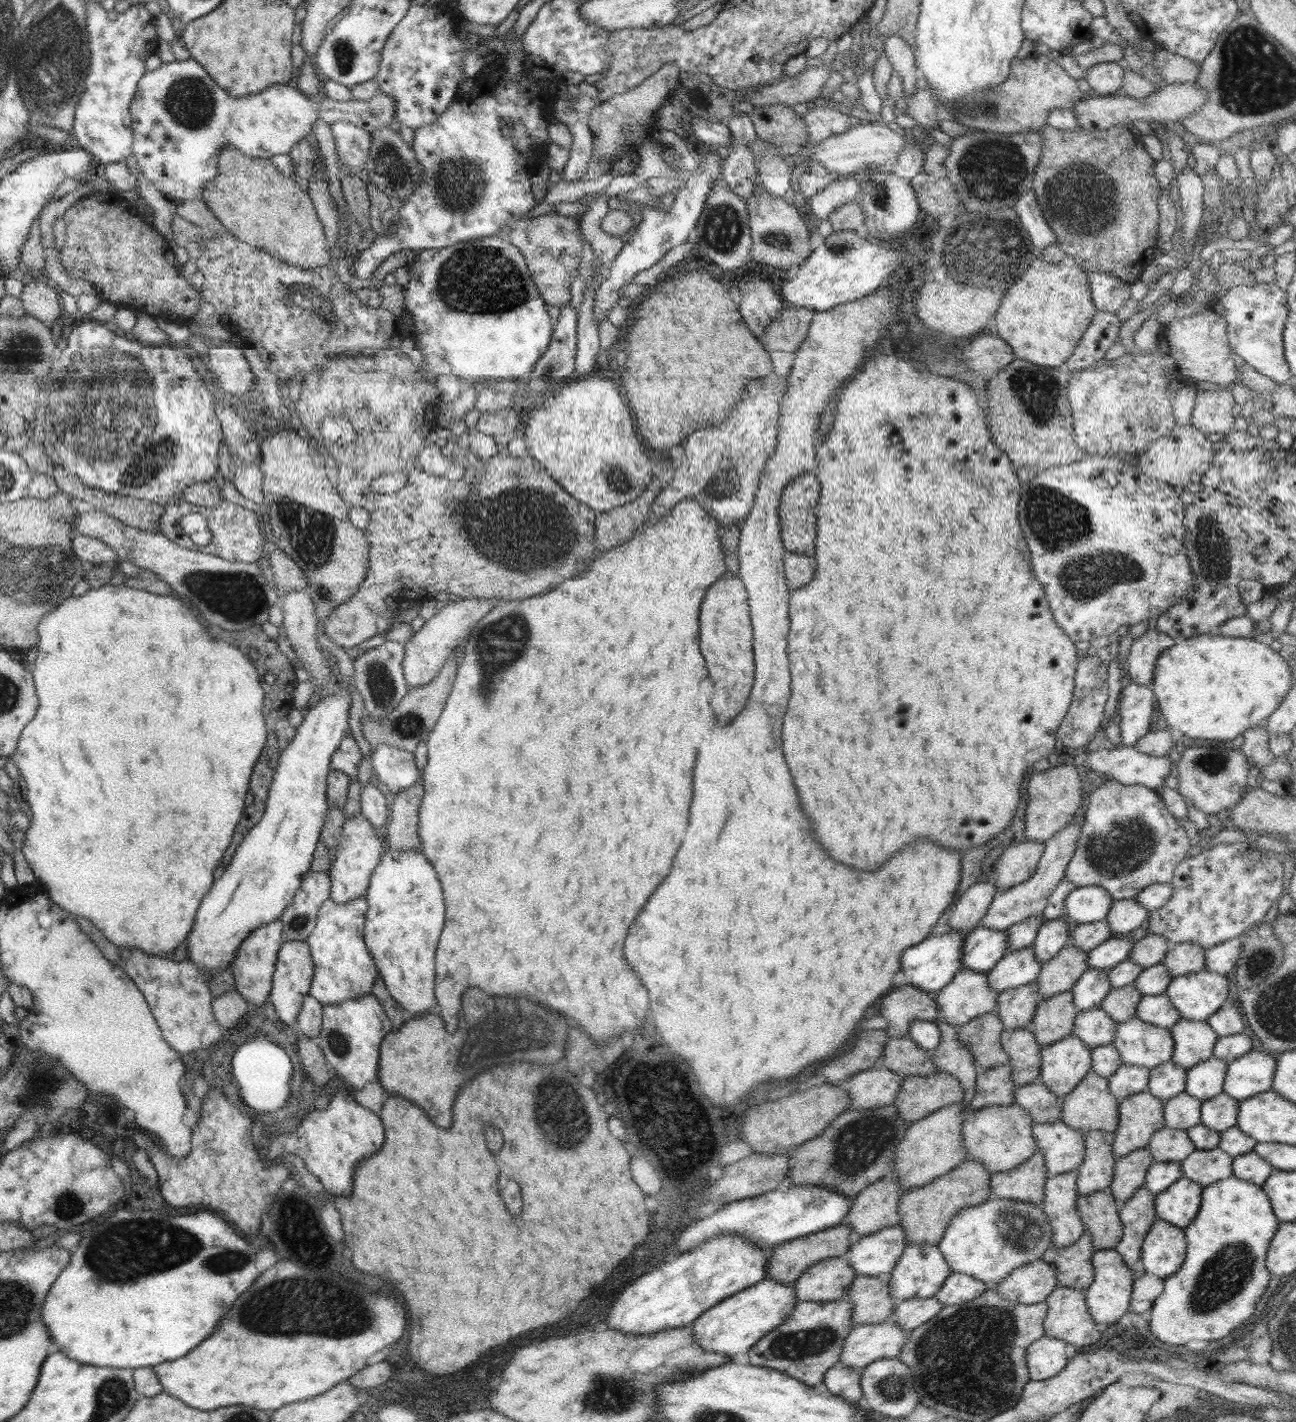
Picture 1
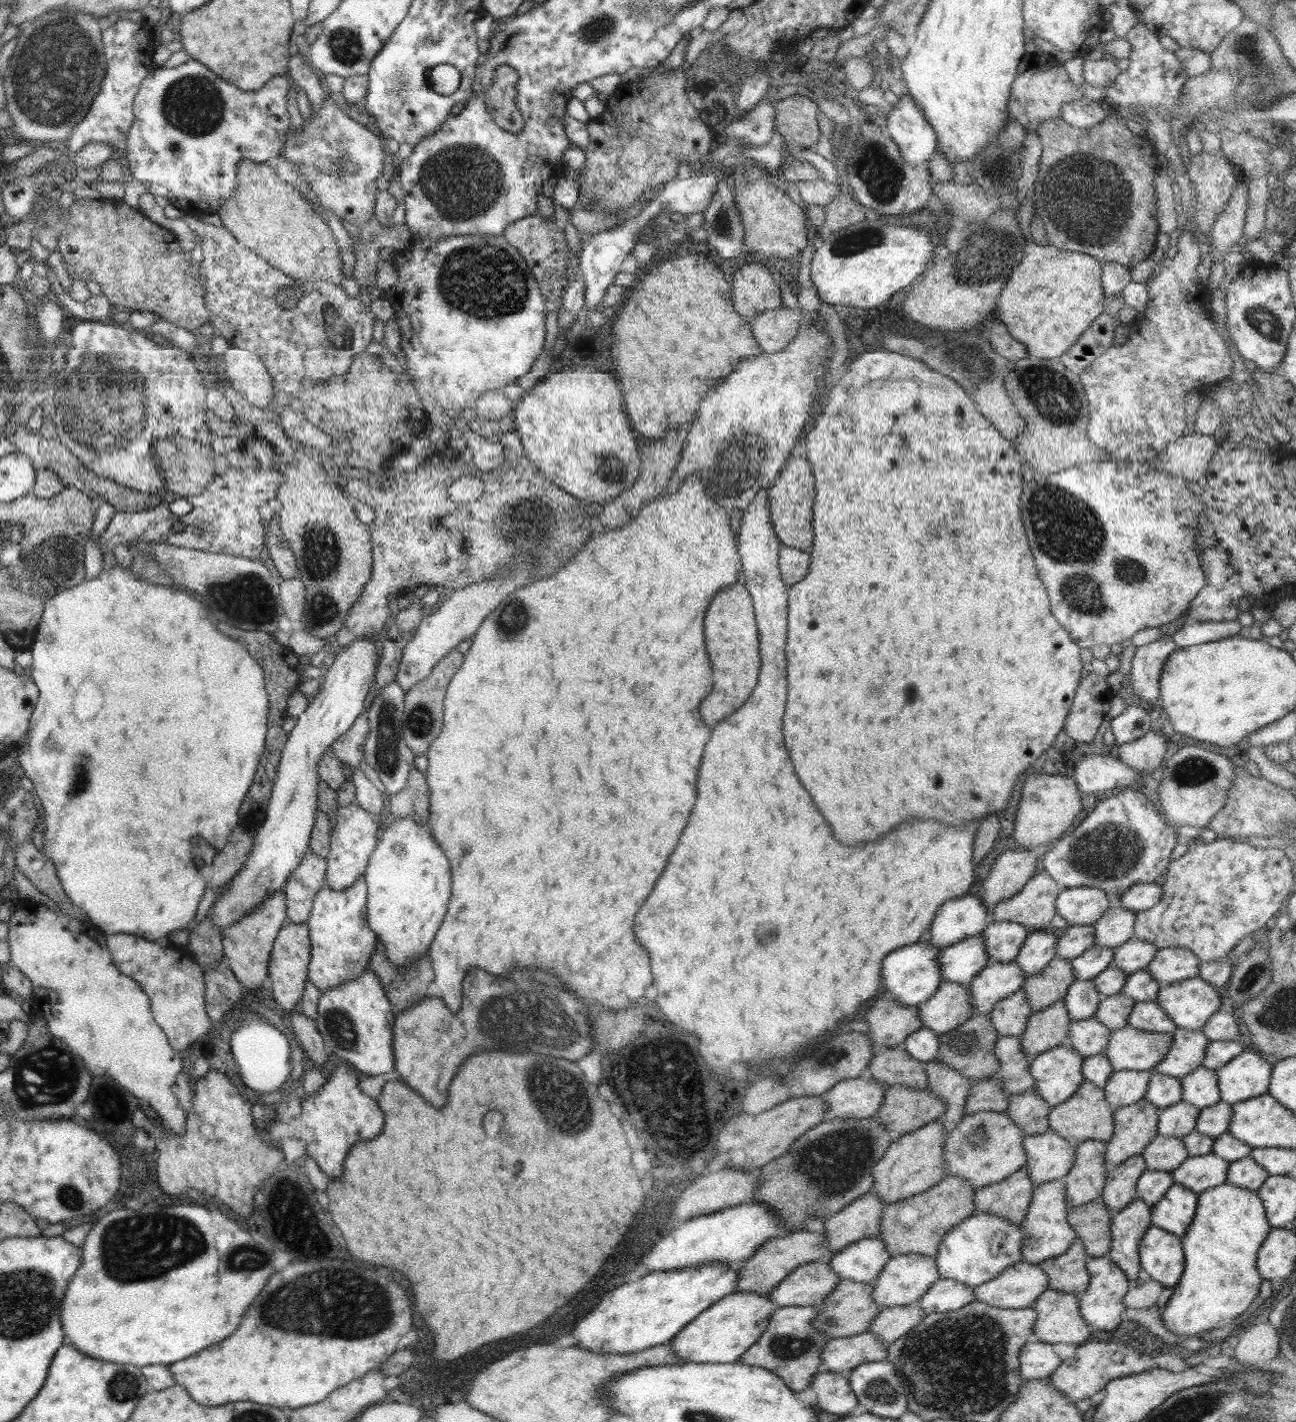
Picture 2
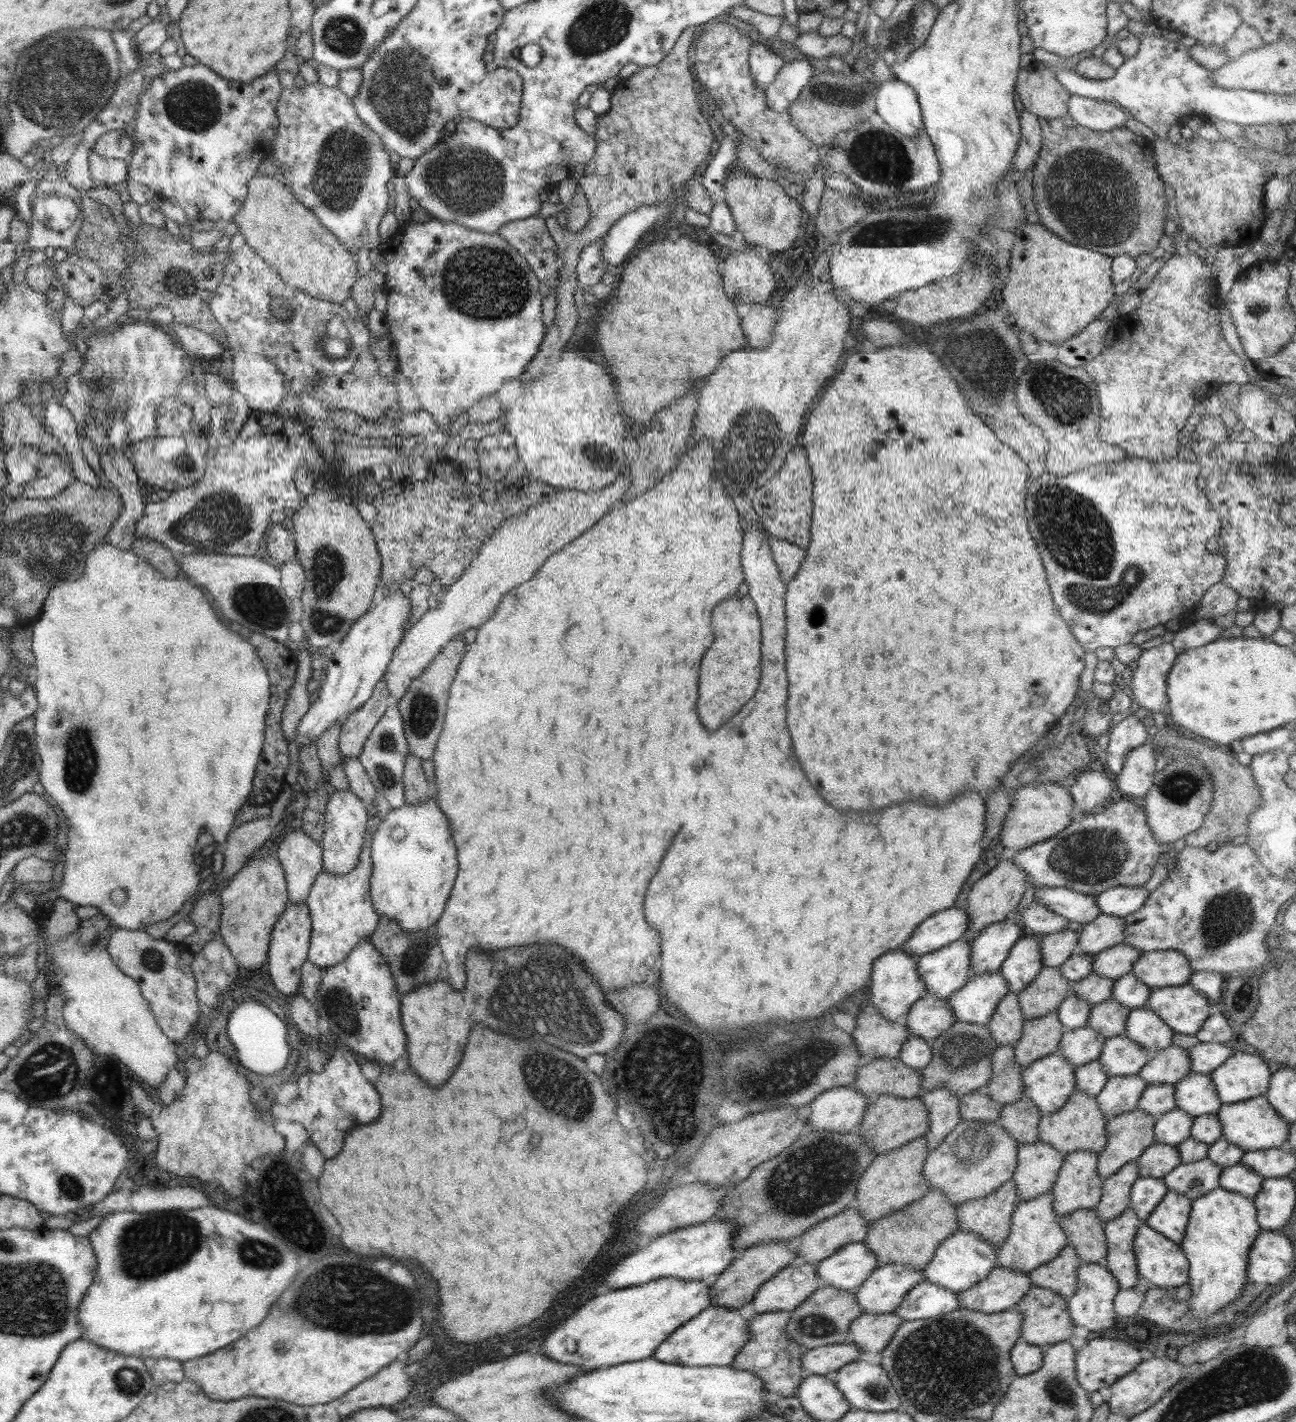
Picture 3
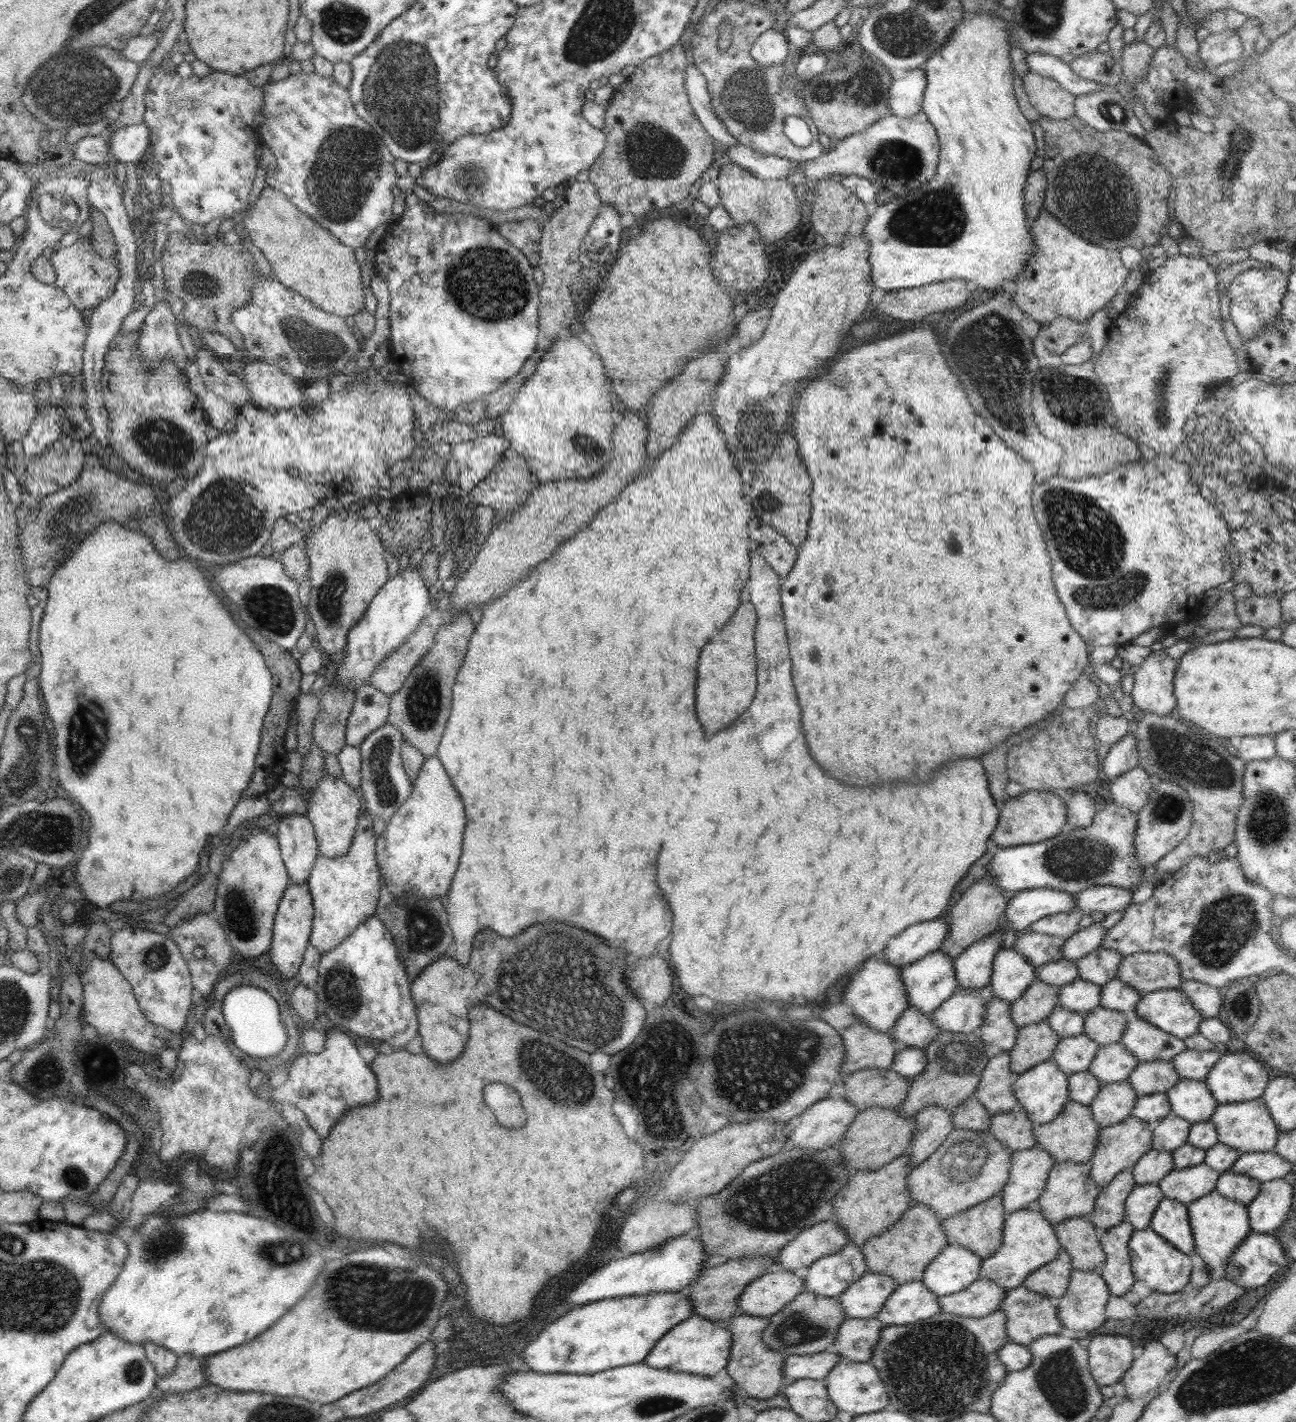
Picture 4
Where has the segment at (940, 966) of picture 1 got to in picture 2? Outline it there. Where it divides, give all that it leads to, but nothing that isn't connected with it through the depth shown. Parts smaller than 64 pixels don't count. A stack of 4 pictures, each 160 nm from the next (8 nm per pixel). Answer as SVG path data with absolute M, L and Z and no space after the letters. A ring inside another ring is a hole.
M920 941L911 945L902 945L901 948L890 952L882 962L882 984L886 992L890 992L895 1001L911 1009L926 1002L936 993L943 980L936 957L938 957L938 949L930 946L928 942Z

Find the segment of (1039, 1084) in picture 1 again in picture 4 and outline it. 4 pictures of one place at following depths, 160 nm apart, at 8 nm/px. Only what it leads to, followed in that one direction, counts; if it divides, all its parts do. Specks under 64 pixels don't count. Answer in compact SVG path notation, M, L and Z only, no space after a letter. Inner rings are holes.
M1017 1103L1009 1111L992 1116L988 1131L1014 1152L1036 1146L1033 1127L1034 1123L1028 1118L1024 1107Z

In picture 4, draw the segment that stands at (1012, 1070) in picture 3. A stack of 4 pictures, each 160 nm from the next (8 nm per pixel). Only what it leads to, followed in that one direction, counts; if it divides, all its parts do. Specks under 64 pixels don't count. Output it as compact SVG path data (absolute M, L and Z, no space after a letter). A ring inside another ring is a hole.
M1001 1051L989 1058L972 1098L987 1108L991 1116L1009 1111L1018 1103L1012 1088L1013 1077L1009 1051Z

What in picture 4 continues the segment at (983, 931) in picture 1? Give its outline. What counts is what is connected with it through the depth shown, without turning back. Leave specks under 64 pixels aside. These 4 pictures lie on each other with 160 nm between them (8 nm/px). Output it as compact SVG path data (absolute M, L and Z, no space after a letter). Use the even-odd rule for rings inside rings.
M940 951L923 956L901 969L908 1006L931 1015L958 989L953 960Z

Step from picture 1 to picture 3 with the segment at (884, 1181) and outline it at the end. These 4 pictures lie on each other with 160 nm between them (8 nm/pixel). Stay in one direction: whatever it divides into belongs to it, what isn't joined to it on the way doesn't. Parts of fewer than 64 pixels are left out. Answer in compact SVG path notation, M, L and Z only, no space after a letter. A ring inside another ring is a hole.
M854 1205L813 1224L803 1233L802 1243L796 1252L808 1263L824 1260L845 1244L864 1242L869 1225Z

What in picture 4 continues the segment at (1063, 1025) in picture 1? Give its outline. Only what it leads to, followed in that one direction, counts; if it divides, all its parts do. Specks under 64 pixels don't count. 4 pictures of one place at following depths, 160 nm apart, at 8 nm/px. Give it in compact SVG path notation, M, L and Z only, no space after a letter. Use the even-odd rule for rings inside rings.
M1047 1019L1020 1027L1015 1045L1009 1050L1014 1077L1036 1064L1050 1061L1060 1039Z

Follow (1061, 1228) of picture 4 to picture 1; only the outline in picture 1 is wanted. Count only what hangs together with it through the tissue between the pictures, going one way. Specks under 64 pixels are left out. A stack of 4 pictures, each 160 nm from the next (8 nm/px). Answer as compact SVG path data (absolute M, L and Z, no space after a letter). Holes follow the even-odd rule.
M1098 1191L1077 1198L1078 1216L1081 1218L1096 1251L1114 1249L1123 1235L1118 1215L1119 1203L1110 1191Z

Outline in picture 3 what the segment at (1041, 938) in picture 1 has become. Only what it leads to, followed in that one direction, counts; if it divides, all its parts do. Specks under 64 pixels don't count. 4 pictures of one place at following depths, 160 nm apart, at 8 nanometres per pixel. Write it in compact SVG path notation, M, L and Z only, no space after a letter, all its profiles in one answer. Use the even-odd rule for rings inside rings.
M1024 932L1012 946L999 972L1006 979L1010 992L1018 994L1027 988L1042 968L1039 937Z

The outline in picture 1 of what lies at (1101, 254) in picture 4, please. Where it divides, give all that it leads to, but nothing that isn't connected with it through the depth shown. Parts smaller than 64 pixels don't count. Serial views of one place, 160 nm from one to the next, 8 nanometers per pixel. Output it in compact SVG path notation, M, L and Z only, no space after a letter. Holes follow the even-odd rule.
M1033 256L1030 266L1003 295L995 318L997 335L1012 347L1016 359L1022 358L1032 364L1048 366L1048 368L1058 368L1058 366L1064 368L1067 358L1072 356L1077 342L1082 338L1092 317L1098 311L1092 302L1091 288L1087 277L1089 272L1080 268L1077 263L1072 267L1066 266L1063 262L1060 263L1054 265L1054 263L1047 263L1044 259Z

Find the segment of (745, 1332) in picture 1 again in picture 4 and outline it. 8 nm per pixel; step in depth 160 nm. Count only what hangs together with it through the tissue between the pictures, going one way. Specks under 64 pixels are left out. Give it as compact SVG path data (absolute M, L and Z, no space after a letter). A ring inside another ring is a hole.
M693 1313L666 1332L648 1353L644 1362L658 1370L668 1369L713 1377L722 1368L727 1368L732 1343L732 1335L726 1323L711 1321Z

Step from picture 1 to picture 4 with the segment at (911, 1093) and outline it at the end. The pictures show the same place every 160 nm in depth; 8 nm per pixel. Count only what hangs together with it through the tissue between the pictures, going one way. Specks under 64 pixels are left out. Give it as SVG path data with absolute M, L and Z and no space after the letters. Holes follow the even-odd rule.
M868 1107L857 1113L841 1140L841 1155L849 1172L874 1170L905 1154L915 1129L915 1118L905 1117L898 1110Z

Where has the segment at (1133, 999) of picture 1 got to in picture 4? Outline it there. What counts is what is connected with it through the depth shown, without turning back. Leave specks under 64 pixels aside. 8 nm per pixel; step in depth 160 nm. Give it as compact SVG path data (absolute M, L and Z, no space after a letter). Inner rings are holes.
M1100 1005L1086 1014L1083 1033L1100 1046L1120 1043L1127 1025L1128 1015Z

